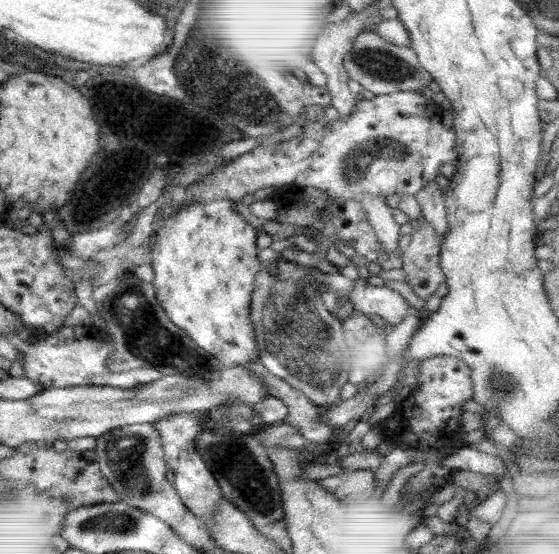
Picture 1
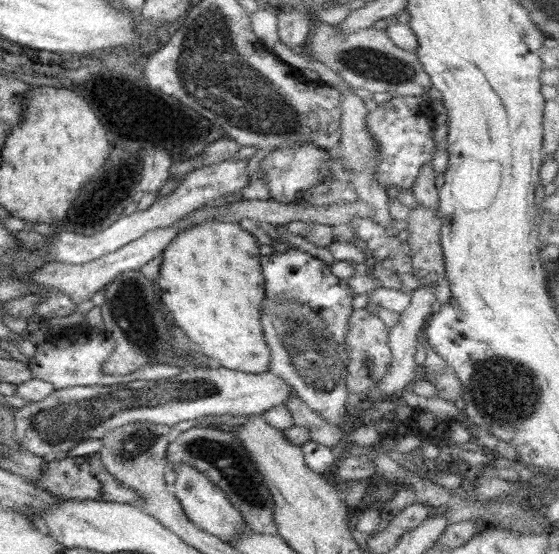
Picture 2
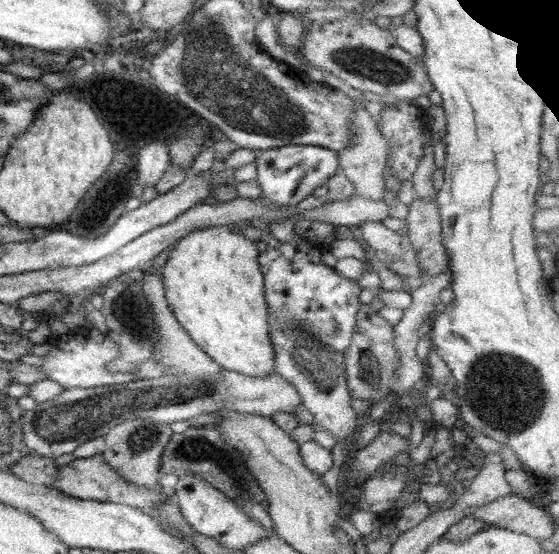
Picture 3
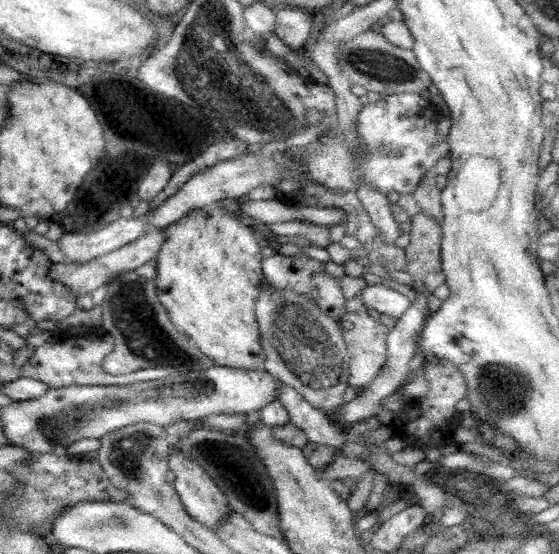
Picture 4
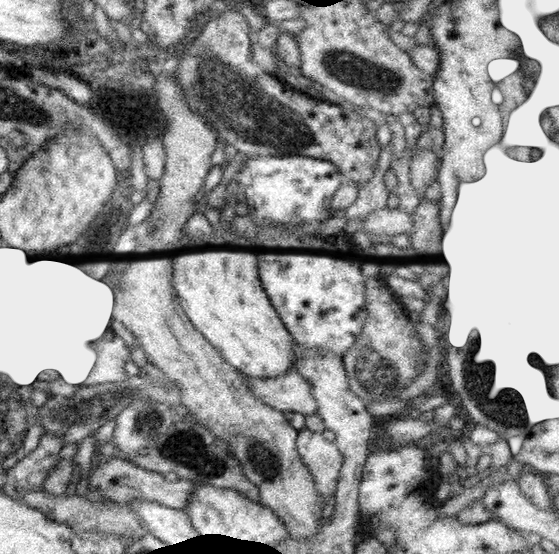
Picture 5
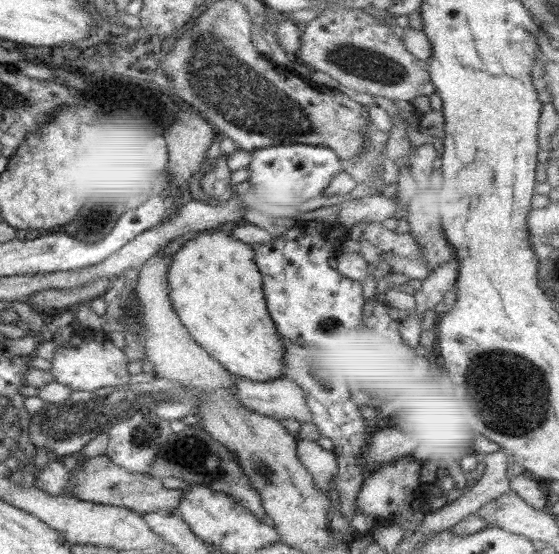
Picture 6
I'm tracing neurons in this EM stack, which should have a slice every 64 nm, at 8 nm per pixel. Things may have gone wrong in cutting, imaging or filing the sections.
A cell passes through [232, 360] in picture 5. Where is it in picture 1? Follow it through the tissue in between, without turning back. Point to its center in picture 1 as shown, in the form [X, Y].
[205, 258]

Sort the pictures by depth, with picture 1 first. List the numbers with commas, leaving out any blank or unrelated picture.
1, 4, 2, 3, 6, 5

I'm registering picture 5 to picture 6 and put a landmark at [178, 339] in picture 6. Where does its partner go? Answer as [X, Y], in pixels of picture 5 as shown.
[178, 328]

